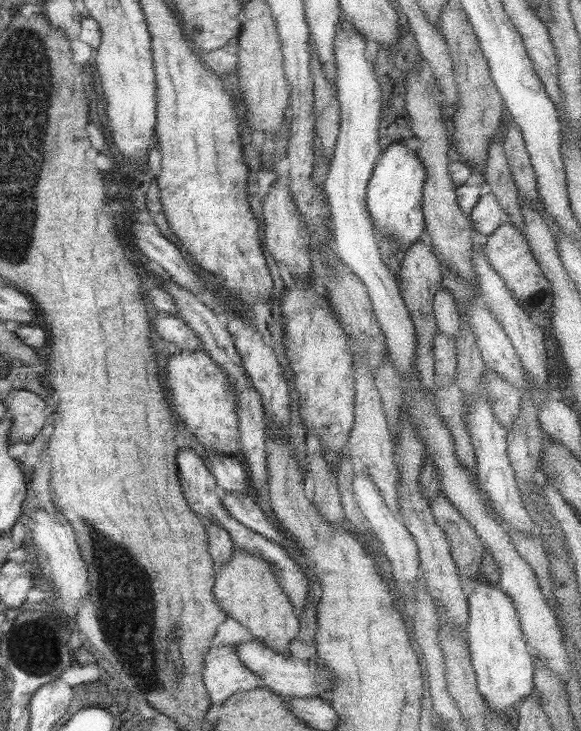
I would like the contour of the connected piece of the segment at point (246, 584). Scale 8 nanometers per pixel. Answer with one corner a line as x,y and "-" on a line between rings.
202,520
208,540
208,553
214,564
217,577
212,584
212,593
217,604
227,617
233,618
251,633
261,645
285,657
290,656
287,645
295,638
299,623
297,612
277,586
269,565
262,559
253,558
246,552
234,548
232,540
218,524

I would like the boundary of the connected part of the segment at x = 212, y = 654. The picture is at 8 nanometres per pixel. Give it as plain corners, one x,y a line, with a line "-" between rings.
214,643
203,656
201,677
209,706
218,707
229,695
255,689
260,683
241,665
235,655
235,646

